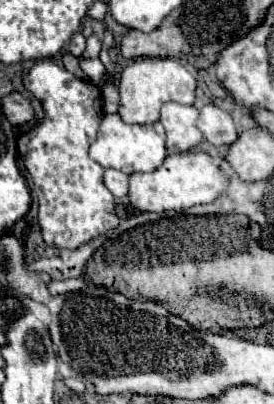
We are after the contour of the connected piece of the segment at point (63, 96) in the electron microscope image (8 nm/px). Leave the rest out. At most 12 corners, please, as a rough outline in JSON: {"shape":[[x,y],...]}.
{"shape":[[39,60],[25,88],[45,120],[19,138],[49,246],[119,224],[89,158],[95,84]]}

